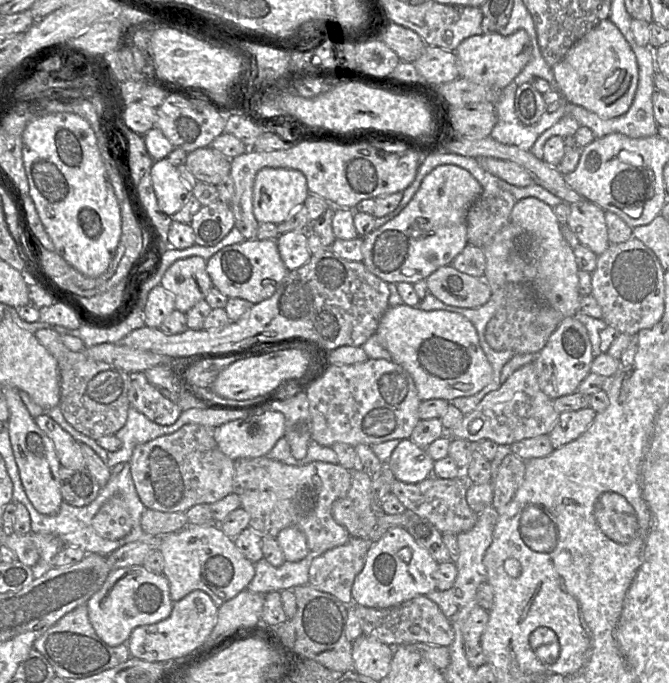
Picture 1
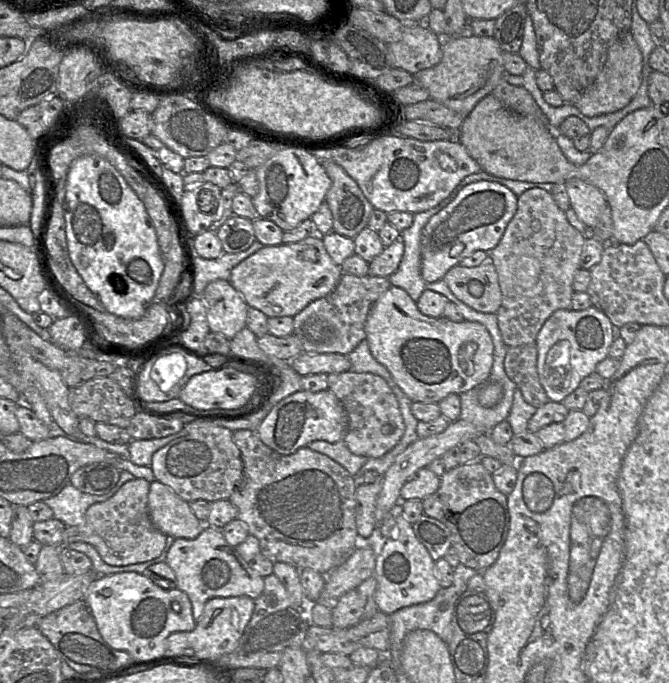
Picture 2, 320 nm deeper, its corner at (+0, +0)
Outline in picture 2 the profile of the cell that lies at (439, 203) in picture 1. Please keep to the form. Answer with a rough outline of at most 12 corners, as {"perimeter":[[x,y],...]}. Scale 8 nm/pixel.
{"perimeter":[[478,181],[421,233],[426,283],[499,243],[517,210],[506,186]]}

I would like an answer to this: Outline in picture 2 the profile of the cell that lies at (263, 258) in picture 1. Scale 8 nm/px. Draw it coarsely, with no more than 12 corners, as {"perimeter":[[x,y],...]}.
{"perimeter":[[322,236],[264,246],[229,282],[268,318],[294,317],[342,274]]}

